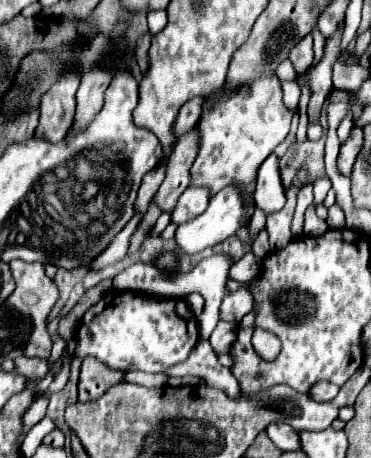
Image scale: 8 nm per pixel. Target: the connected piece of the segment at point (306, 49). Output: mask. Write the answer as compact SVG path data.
M297 43L291 53L289 59L295 65L297 73L303 73L311 63L313 63L313 43Z

